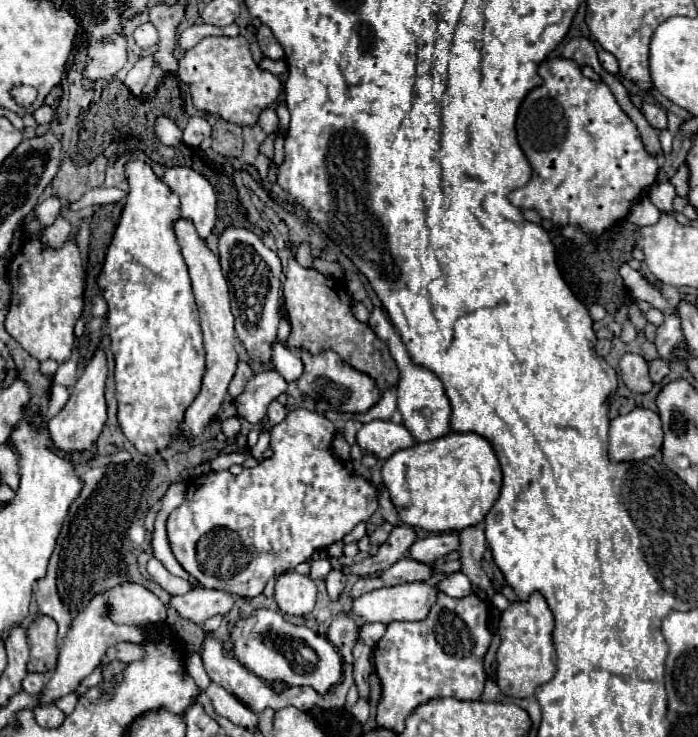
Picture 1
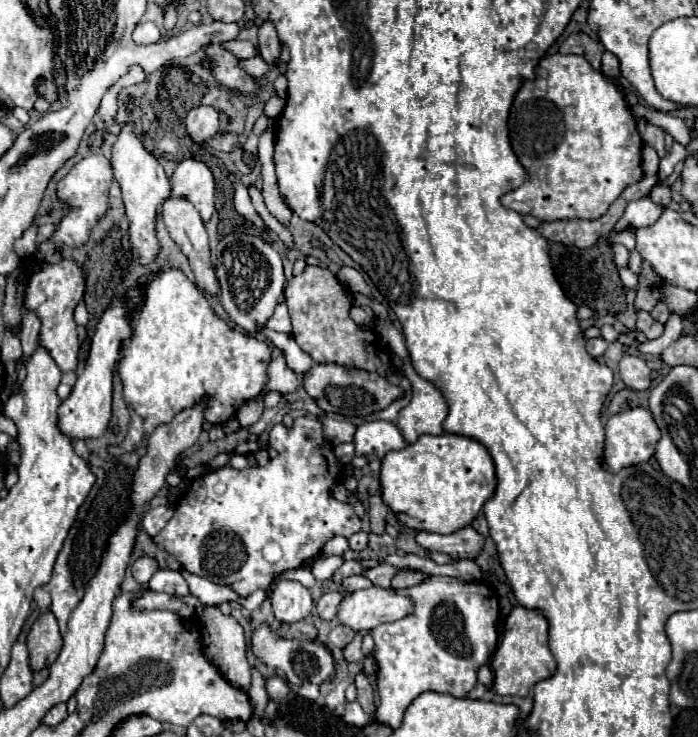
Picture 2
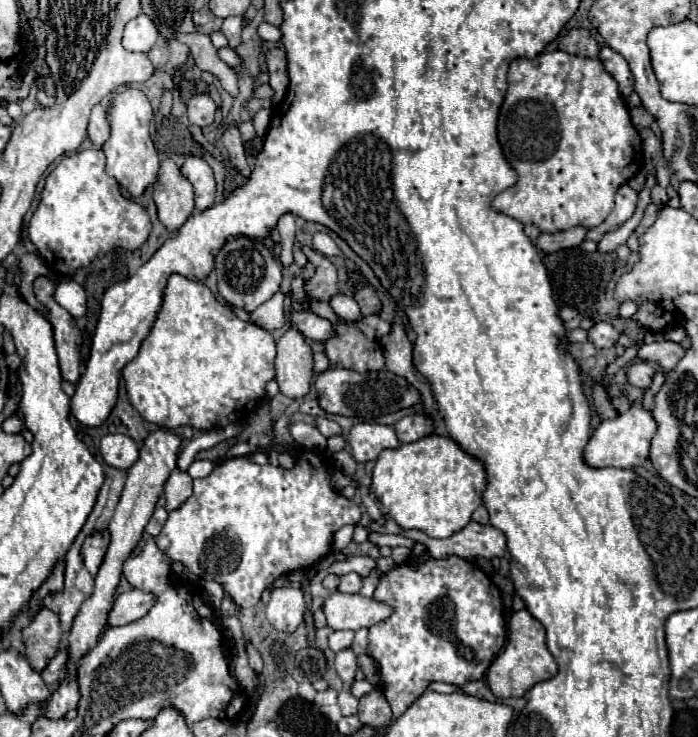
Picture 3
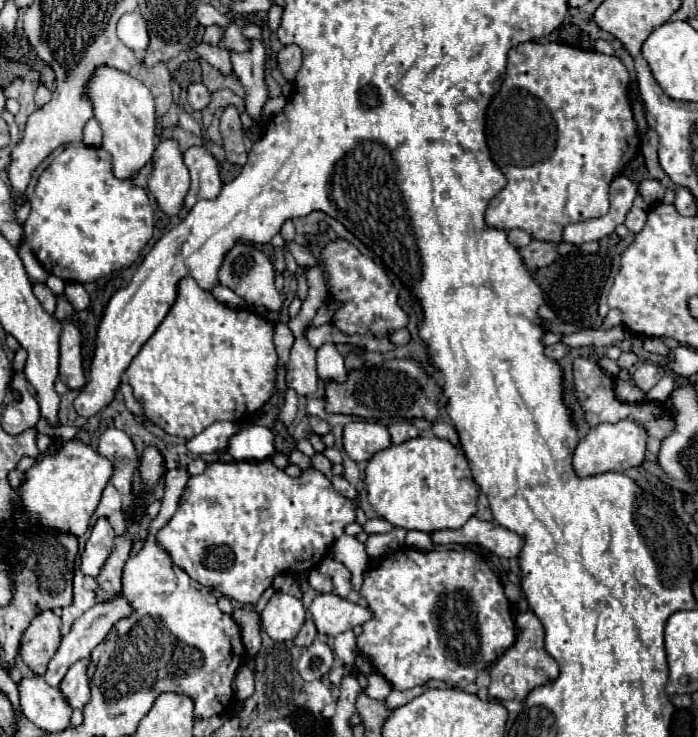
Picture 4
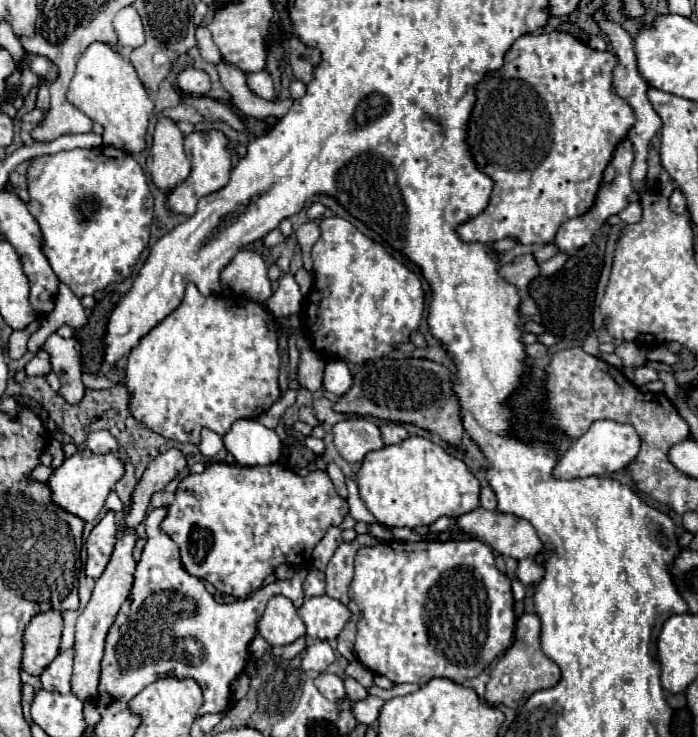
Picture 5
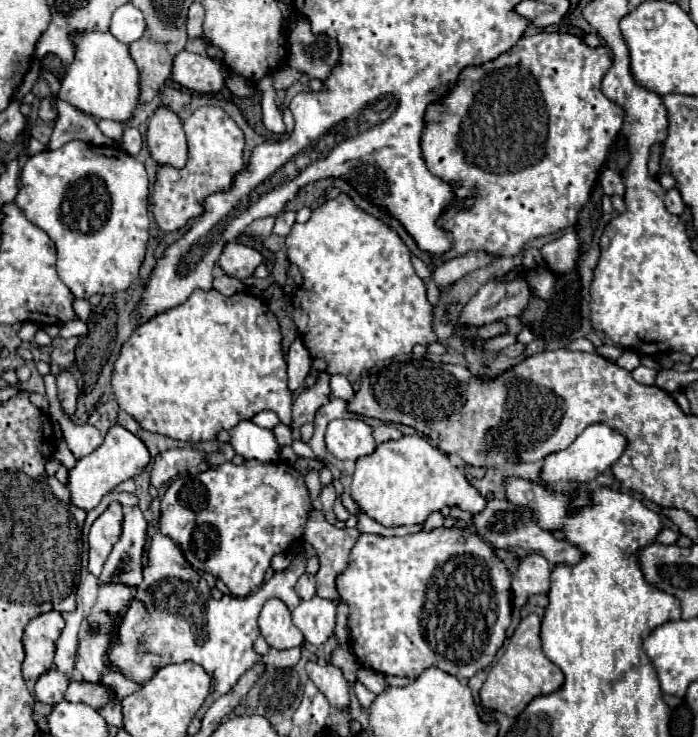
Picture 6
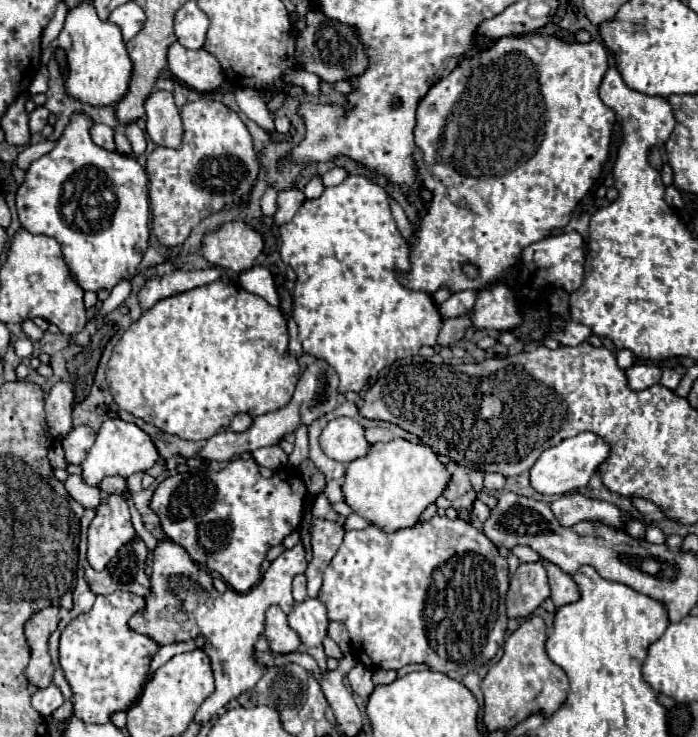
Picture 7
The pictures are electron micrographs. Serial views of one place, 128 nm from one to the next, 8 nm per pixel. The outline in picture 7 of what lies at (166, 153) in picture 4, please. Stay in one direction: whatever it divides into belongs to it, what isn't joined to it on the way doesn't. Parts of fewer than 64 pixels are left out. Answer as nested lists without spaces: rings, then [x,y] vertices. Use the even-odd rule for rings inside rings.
[[[156,90],[148,100],[146,100],[146,132],[150,140],[156,146],[164,148],[174,148],[178,150],[182,146],[182,120],[180,112],[174,104],[174,96],[170,92]]]

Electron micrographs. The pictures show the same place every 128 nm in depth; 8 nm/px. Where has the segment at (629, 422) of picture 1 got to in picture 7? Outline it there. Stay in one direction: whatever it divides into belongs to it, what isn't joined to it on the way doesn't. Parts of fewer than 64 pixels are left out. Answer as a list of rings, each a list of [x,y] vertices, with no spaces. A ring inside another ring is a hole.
[[[582,432],[574,438],[568,438],[560,442],[558,446],[552,446],[540,454],[536,464],[530,470],[530,482],[532,486],[542,494],[564,494],[578,490],[588,484],[590,476],[598,470],[598,466],[610,456],[610,444],[594,434],[594,432]]]

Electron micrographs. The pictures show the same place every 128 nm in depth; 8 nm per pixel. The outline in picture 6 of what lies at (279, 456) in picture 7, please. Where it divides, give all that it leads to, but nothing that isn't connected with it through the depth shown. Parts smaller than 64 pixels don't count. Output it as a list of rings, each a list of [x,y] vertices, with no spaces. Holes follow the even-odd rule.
[[[278,424],[278,426],[274,428],[274,436],[276,436],[280,448],[286,446],[286,444],[292,444],[292,432],[290,432],[290,428],[284,426],[284,424]]]

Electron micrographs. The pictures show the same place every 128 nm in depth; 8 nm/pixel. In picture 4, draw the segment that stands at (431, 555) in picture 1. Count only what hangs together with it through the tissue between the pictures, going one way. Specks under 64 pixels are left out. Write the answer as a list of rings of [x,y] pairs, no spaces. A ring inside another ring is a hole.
[[[472,516],[462,528],[458,530],[444,530],[432,534],[434,544],[464,544],[464,546],[480,546],[500,558],[518,556],[522,548],[520,536],[508,532],[506,528],[498,526],[496,522],[484,522]],[[374,518],[364,524],[364,532],[368,532],[368,534],[388,534],[392,530],[394,530],[394,526],[390,522],[386,522],[384,518]]]

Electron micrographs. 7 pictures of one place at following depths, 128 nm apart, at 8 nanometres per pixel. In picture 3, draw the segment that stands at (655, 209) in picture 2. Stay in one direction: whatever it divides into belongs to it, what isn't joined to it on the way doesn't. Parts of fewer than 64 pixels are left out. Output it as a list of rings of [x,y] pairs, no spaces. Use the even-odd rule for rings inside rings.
[[[622,184],[618,188],[618,192],[616,192],[616,206],[614,206],[614,210],[610,212],[610,216],[598,228],[592,228],[588,232],[588,240],[598,242],[598,240],[602,240],[604,234],[618,230],[636,212],[636,202],[638,202],[638,192],[632,190],[628,184]]]

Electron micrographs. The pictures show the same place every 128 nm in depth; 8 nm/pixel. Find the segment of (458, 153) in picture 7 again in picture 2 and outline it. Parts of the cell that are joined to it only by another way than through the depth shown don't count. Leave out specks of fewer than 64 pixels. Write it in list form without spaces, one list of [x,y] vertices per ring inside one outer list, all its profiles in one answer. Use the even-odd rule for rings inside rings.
[[[552,54],[544,56],[536,66],[536,80],[526,80],[512,104],[512,118],[508,120],[512,148],[524,166],[528,178],[512,192],[506,192],[502,206],[526,216],[532,214],[540,222],[584,218],[596,220],[608,212],[610,204],[630,186],[644,178],[642,170],[642,140],[636,130],[636,118],[622,94],[596,72],[582,56]]]

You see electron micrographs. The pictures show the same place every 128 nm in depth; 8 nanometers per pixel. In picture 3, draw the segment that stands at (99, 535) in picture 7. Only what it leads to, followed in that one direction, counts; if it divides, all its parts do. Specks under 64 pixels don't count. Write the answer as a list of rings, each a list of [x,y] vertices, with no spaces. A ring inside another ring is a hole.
[[[108,530],[100,532],[100,536],[88,536],[88,540],[84,542],[84,548],[82,548],[82,560],[84,560],[84,566],[88,568],[88,572],[92,572],[92,574],[98,572],[98,568],[104,560],[108,542],[110,542]]]

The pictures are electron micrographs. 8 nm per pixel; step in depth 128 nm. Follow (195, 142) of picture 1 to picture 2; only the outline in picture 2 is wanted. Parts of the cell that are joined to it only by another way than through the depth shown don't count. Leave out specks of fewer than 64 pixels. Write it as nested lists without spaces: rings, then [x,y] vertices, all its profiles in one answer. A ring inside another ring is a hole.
[[[210,106],[192,108],[186,116],[186,132],[196,144],[210,140],[218,132],[218,112]]]

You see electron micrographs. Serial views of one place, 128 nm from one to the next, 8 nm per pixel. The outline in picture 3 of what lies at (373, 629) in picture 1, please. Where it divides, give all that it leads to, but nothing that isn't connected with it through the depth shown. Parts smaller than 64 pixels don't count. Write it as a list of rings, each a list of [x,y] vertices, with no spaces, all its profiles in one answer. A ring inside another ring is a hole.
[[[352,648],[340,650],[340,652],[336,654],[334,666],[336,666],[338,676],[344,680],[344,684],[350,686],[352,680],[354,680],[354,672],[356,672],[356,668],[358,668],[358,658],[356,658],[354,650],[352,650]]]

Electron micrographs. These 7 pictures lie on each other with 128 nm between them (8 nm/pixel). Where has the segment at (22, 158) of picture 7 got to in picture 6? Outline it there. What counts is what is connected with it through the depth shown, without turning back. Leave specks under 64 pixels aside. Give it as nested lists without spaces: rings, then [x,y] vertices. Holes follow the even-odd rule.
[[[58,78],[48,80],[48,84],[50,84],[50,90],[52,90],[52,98],[56,100],[56,112],[58,112],[54,132],[52,132],[52,138],[50,138],[50,144],[48,144],[50,150],[56,150],[70,140],[82,140],[82,142],[96,144],[96,146],[112,144],[112,140],[106,138],[98,130],[96,120],[92,116],[72,108],[70,104],[66,104],[64,100],[58,98],[58,90],[60,90],[60,80]]]

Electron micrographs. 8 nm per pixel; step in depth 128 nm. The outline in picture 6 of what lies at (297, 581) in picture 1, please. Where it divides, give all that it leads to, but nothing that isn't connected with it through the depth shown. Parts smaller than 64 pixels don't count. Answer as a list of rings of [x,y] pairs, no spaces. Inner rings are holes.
[[[270,598],[258,618],[258,626],[266,642],[276,650],[304,644],[304,634],[294,626],[288,606],[280,598]]]

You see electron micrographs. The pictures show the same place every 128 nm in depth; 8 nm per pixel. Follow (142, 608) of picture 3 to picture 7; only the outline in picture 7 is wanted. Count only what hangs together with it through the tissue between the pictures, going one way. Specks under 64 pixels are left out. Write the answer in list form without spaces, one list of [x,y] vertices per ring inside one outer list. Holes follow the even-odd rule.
[[[50,684],[46,688],[38,688],[32,696],[32,706],[42,714],[42,716],[50,716],[60,704],[64,702],[62,692],[58,686]]]

